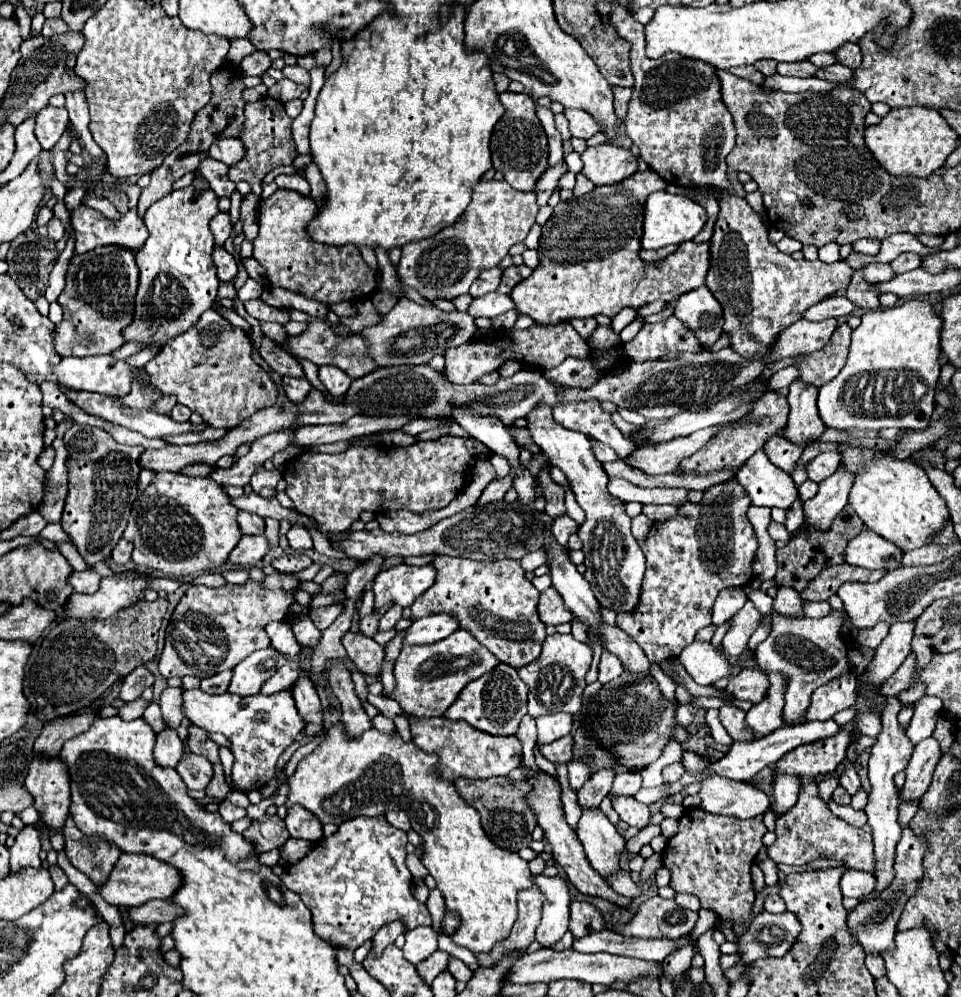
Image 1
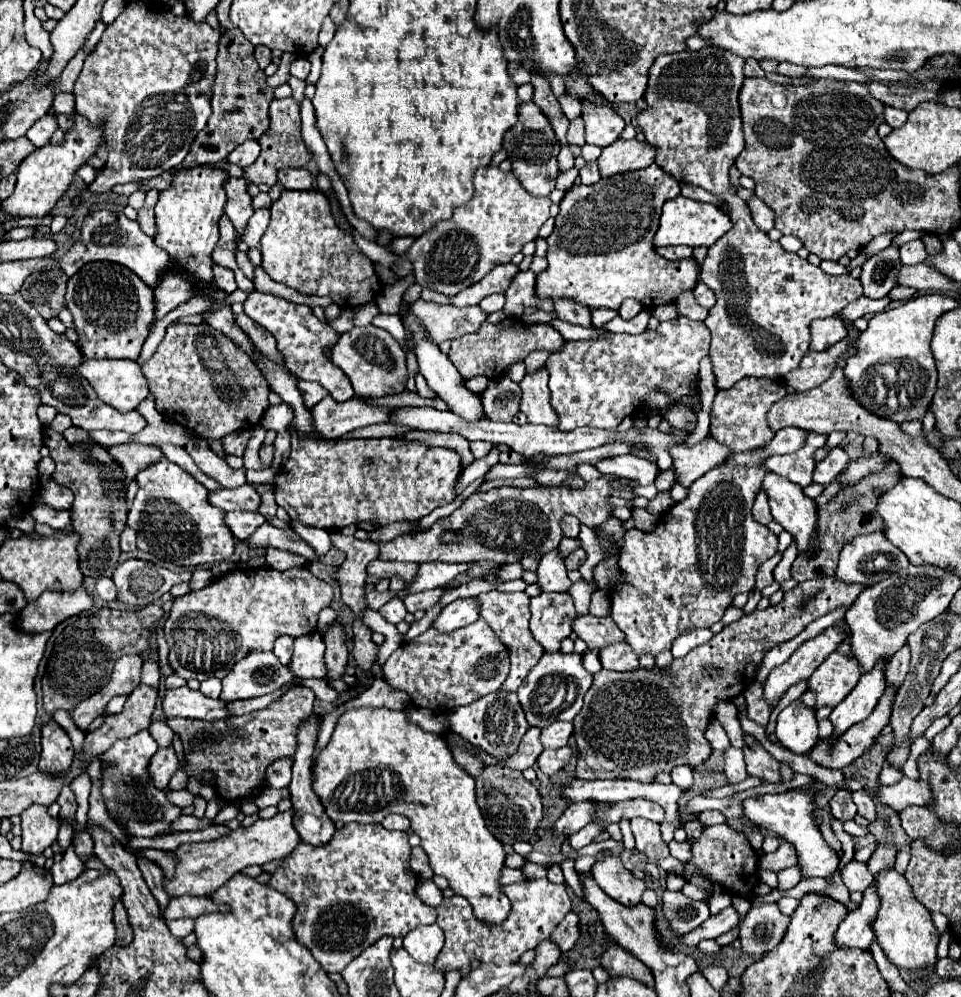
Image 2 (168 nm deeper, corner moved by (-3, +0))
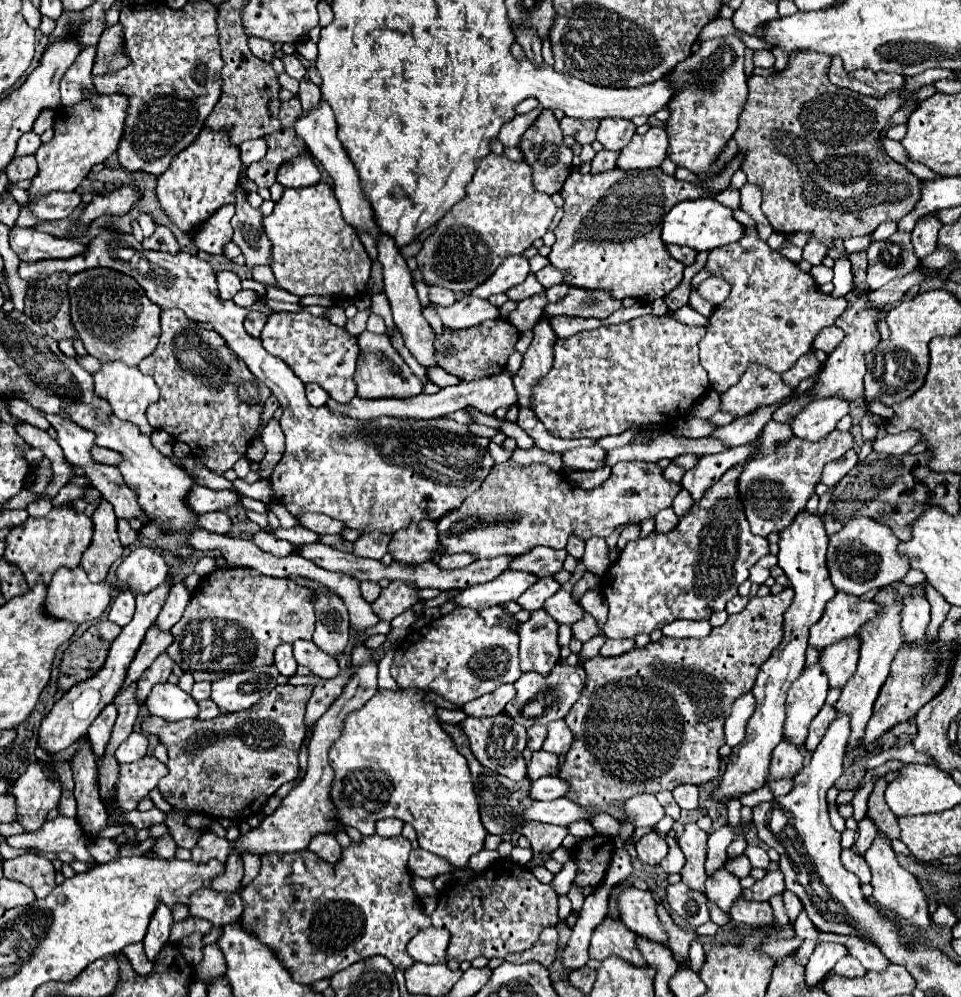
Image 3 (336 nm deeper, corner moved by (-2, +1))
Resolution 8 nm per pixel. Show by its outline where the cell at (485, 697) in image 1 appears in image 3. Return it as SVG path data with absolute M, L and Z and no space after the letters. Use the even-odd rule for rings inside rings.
M501 712L499 716L485 716L485 718L467 716L465 720L459 722L459 726L463 728L463 732L469 738L471 752L475 754L475 758L483 766L487 766L487 768L491 768L491 770L515 780L515 782L521 782L527 778L527 764L523 760L527 736L525 736L525 728L521 724L513 722L505 712Z

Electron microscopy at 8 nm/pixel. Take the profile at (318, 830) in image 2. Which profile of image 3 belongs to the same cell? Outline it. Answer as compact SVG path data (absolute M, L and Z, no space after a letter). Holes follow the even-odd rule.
M317 834L313 836L313 840L309 842L309 850L315 852L319 858L335 864L341 856L341 846L339 842L335 840L333 834Z

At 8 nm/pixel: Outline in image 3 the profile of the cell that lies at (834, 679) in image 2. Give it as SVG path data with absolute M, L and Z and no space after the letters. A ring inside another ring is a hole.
M857 636L831 644L831 648L825 648L825 652L821 652L819 662L823 664L823 672L827 672L829 688L843 688L843 684L847 684L847 680L853 676L857 668L857 658L859 658Z

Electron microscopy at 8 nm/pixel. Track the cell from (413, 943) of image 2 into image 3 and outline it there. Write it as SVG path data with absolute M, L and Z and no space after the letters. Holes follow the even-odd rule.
M429 926L419 930L417 936L411 938L411 942L407 944L407 952L417 962L437 964L437 962L445 962L447 944L449 944L449 932L445 932L443 928Z

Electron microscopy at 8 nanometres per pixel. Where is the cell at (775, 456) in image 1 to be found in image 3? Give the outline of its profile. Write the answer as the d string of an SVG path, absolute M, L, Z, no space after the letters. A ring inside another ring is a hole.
M753 364L739 384L731 386L721 394L721 412L733 414L733 418L743 418L749 412L757 412L763 406L773 406L783 398L791 396L795 390L783 384L781 374L771 372L759 364Z

